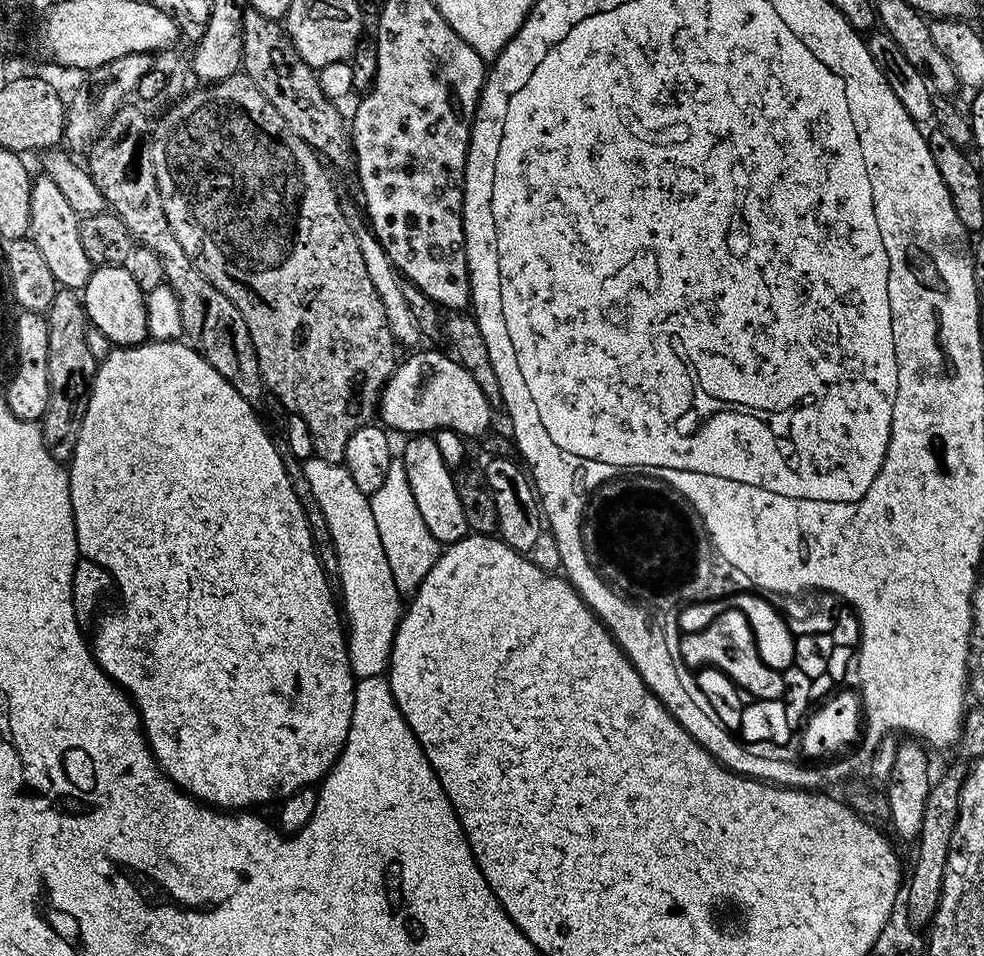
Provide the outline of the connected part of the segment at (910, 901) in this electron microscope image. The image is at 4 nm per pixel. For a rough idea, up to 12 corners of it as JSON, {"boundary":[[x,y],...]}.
{"boundary":[[965,771],[929,789],[906,884],[915,930],[936,915]]}

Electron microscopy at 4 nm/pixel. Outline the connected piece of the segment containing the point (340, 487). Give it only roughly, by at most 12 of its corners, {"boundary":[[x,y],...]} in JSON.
{"boundary":[[303,461],[337,548],[350,670],[384,676],[400,625],[371,499]]}

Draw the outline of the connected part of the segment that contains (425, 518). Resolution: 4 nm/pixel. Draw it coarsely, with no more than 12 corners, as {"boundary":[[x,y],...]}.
{"boundary":[[435,435],[402,459],[426,530],[441,546],[469,535],[453,469]]}

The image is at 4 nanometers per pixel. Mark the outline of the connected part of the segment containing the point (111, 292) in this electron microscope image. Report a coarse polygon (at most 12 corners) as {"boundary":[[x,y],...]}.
{"boundary":[[93,267],[88,323],[112,346],[149,339],[146,293],[127,267]]}

